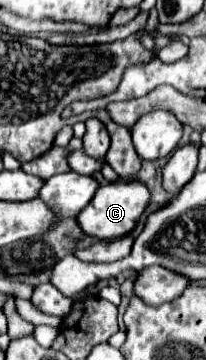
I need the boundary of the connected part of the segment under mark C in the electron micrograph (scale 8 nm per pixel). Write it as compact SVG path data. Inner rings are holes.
M116 181L116 183L108 183L104 187L100 187L96 191L96 195L92 197L92 201L78 213L76 221L80 225L80 229L96 239L118 239L126 233L130 233L138 221L138 217L142 215L142 211L146 209L150 199L150 193L146 189L144 183L140 181Z

